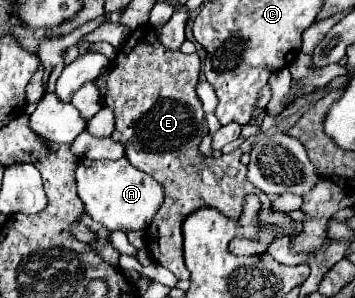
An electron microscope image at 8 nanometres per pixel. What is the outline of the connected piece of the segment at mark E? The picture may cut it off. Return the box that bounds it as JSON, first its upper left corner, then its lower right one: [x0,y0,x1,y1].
[96,25,294,279]

